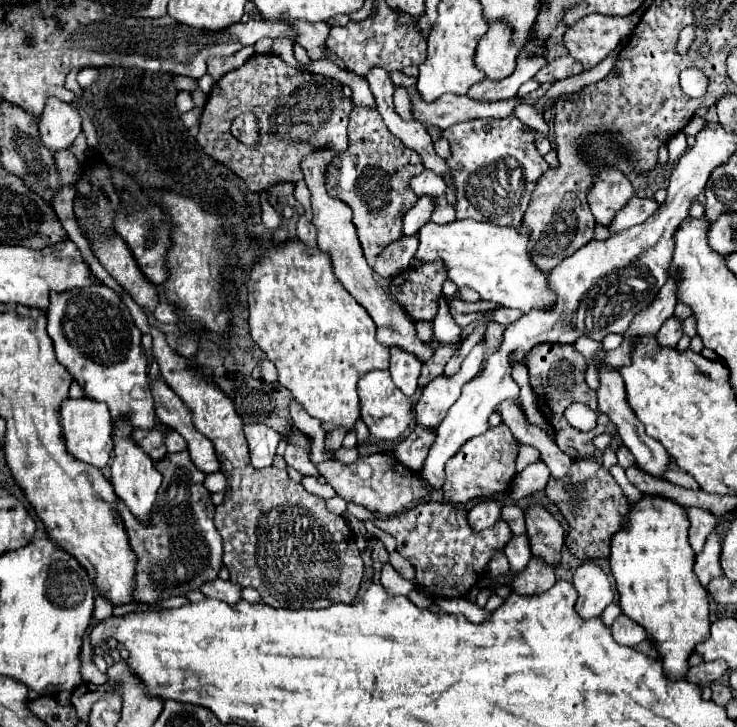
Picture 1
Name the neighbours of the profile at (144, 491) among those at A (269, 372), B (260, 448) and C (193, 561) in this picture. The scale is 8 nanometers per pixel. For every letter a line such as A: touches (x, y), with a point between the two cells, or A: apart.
A: apart
B: apart
C: touches (153, 503)

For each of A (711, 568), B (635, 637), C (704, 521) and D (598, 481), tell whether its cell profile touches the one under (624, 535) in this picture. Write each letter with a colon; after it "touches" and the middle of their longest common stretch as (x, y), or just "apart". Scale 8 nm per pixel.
A: touches (695, 574)
B: touches (636, 622)
C: touches (688, 530)
D: touches (617, 530)

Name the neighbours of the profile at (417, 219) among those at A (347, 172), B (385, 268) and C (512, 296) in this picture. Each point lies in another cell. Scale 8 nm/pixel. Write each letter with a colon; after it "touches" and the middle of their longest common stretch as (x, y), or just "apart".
A: touches (403, 217)
B: touches (410, 236)
C: touches (423, 225)

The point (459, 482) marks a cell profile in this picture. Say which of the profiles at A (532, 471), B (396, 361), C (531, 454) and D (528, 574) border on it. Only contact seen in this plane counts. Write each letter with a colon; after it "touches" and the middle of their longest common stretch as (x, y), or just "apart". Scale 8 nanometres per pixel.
A: touches (509, 485)
B: apart
C: touches (516, 459)
D: apart

